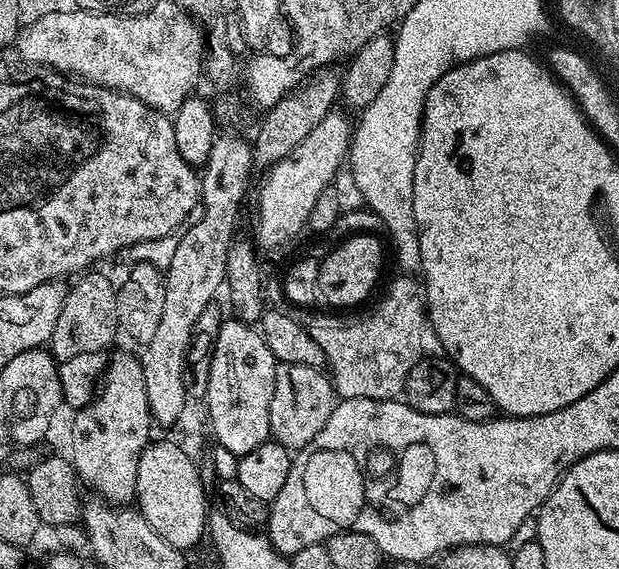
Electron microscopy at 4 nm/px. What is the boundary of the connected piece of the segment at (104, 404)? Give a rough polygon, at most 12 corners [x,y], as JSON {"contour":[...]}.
{"contour":[[107,360],[68,460],[112,505],[136,497],[152,441],[141,360]]}

